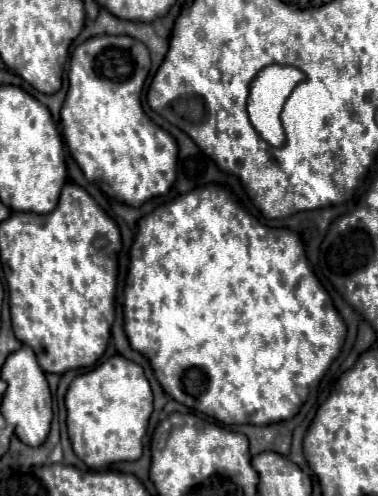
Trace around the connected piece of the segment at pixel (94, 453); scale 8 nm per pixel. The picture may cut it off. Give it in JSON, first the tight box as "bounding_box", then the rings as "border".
{"bounding_box":[66,355,154,467],"border":[[[114,355],[96,369],[78,375],[66,393],[68,433],[74,453],[88,467],[104,467],[118,461],[134,461],[142,455],[144,437],[148,431],[154,397],[144,369],[122,357]]]}

